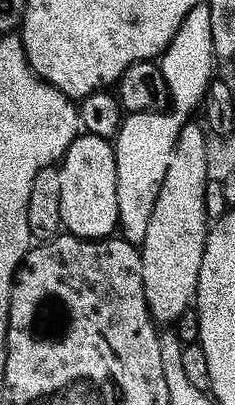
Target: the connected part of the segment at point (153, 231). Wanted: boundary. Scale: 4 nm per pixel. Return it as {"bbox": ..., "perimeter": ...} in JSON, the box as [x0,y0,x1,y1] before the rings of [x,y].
{"bbox":[141,122,211,327],"perimeter":[[[186,122],[176,142],[175,153],[161,182],[159,197],[148,222],[147,237],[141,244],[144,293],[154,322],[167,327],[176,324],[196,300],[199,270],[211,230],[207,211],[208,153],[210,142],[202,124]]]}

